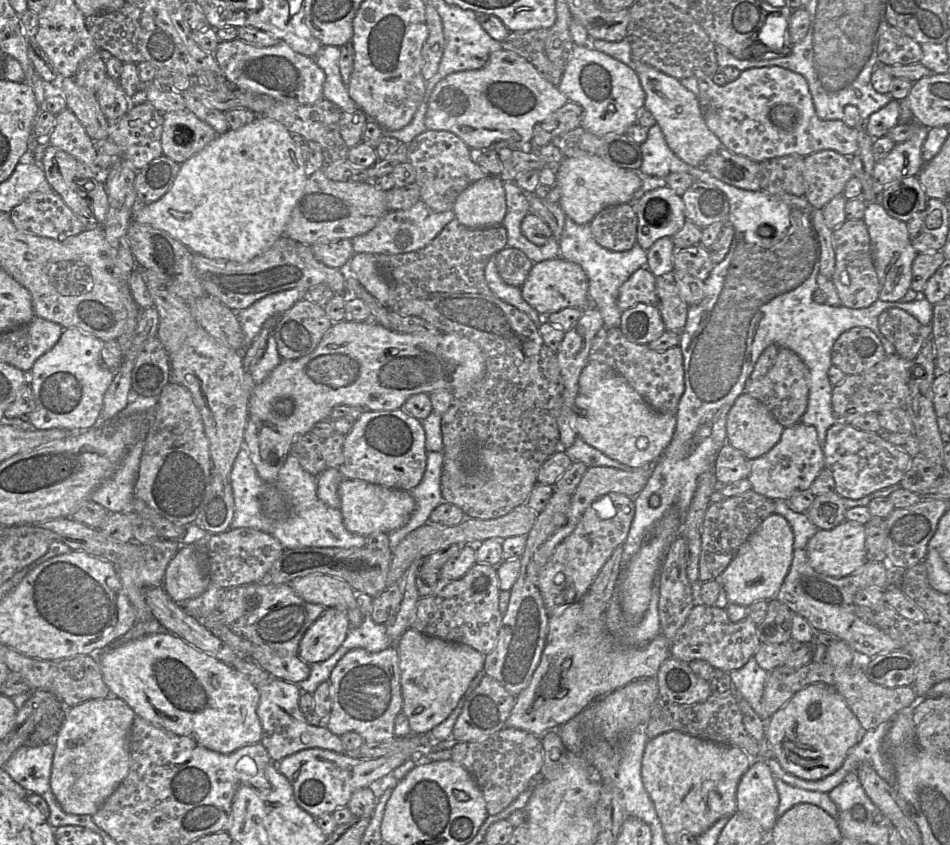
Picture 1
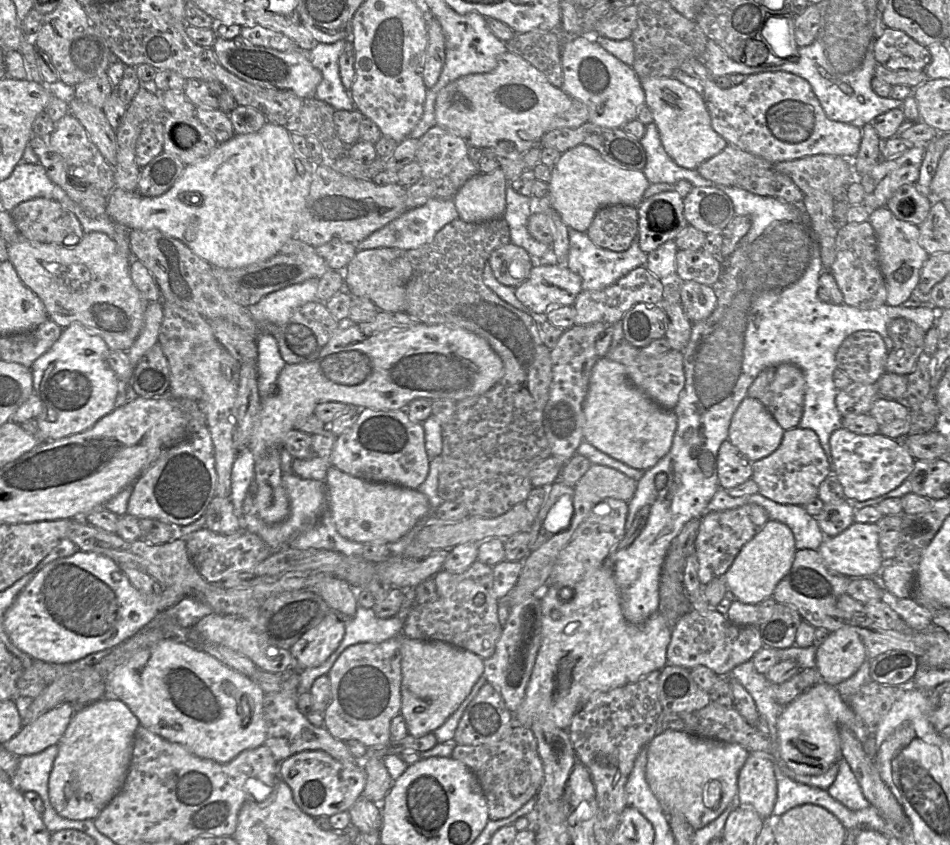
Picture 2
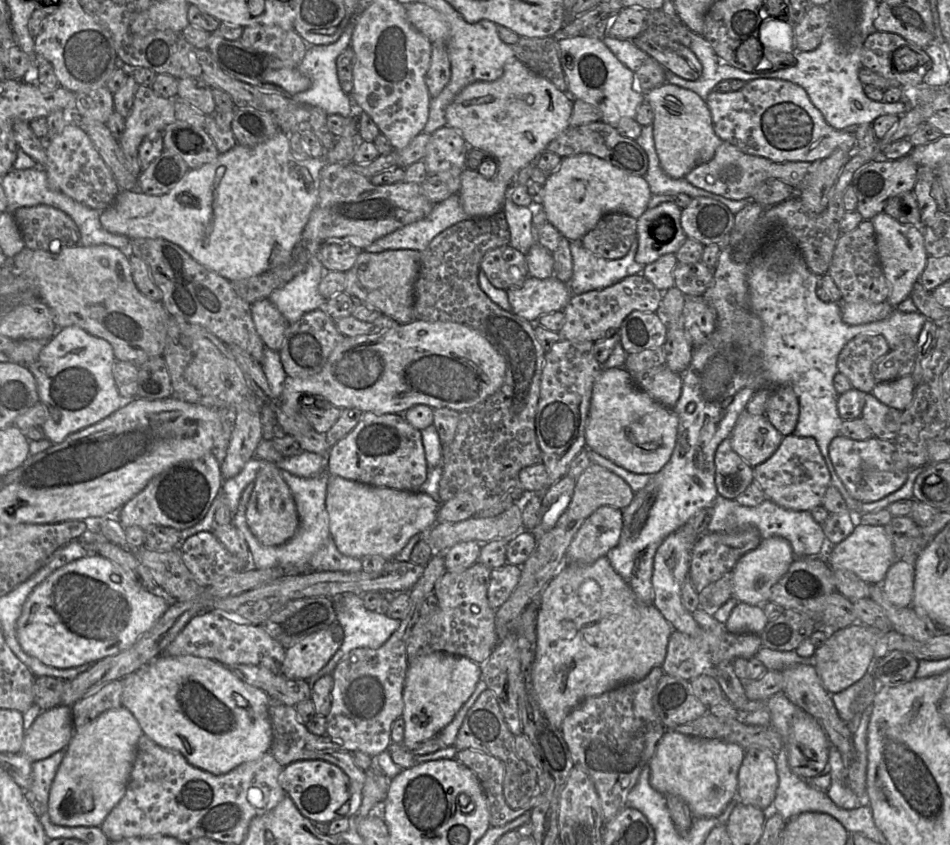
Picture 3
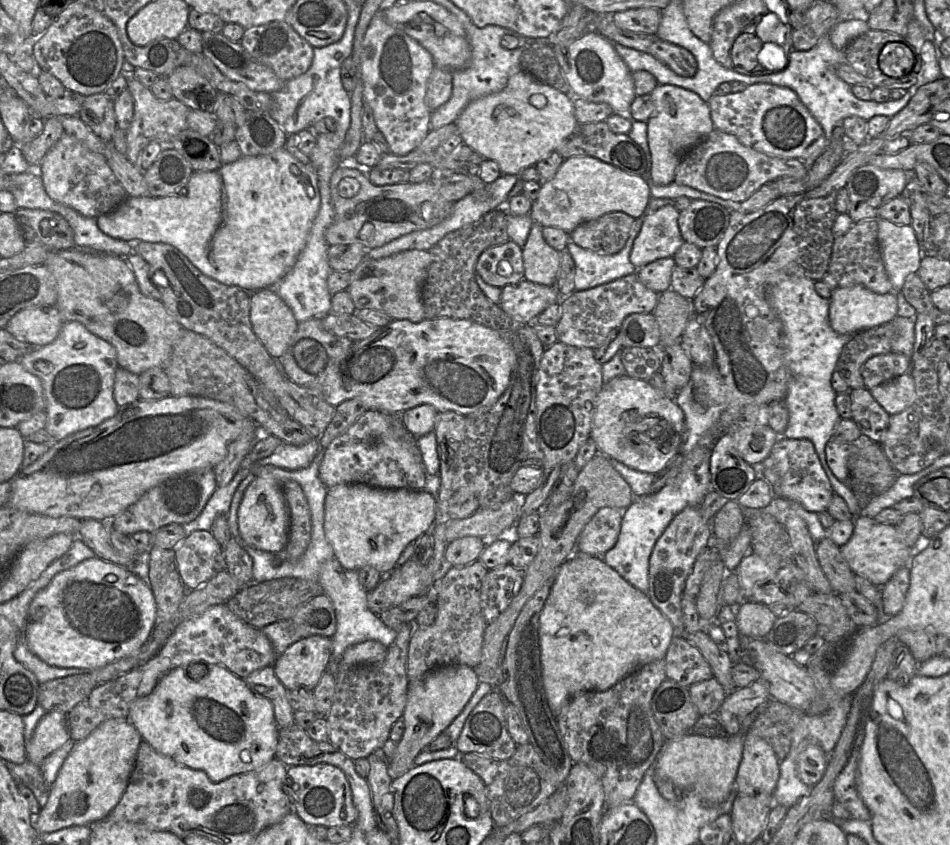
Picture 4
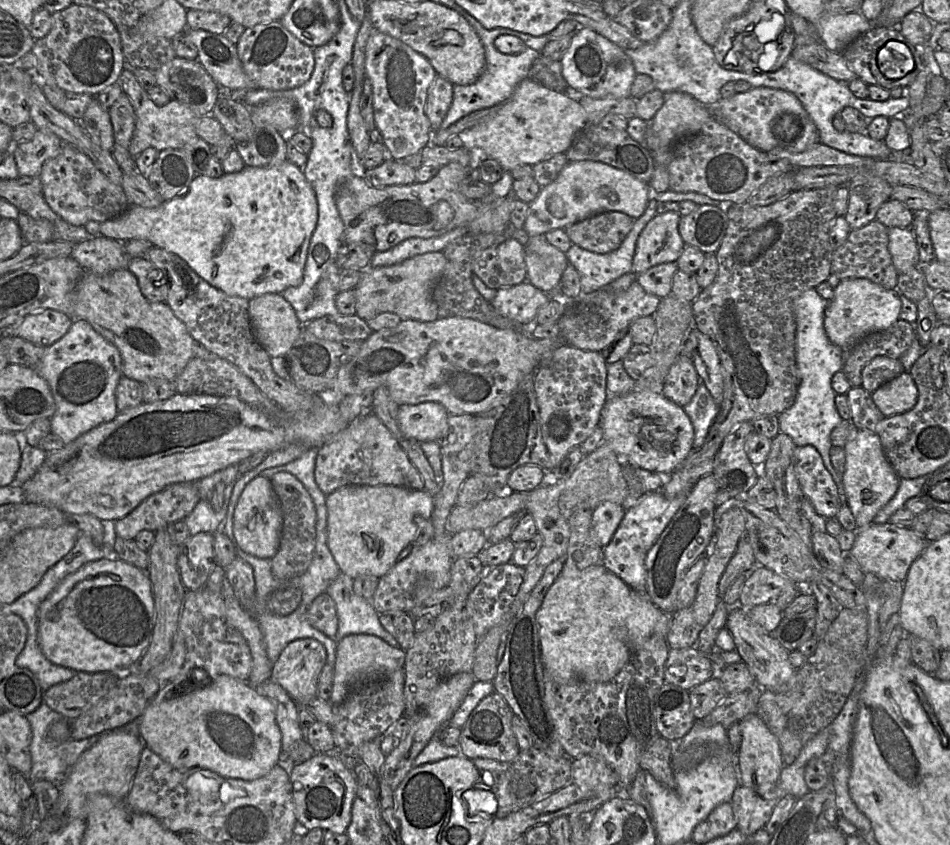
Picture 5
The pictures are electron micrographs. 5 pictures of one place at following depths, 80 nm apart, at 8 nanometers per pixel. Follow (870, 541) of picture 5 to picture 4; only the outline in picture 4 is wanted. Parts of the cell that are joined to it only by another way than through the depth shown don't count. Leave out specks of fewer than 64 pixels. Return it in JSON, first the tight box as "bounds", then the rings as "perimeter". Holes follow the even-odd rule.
{"bounds":[840,516,912,587],"perimeter":[[[868,516],[854,517],[854,532],[840,551],[855,575],[869,580],[877,587],[883,587],[901,567],[911,563],[912,550],[898,537],[896,527],[877,522]]]}

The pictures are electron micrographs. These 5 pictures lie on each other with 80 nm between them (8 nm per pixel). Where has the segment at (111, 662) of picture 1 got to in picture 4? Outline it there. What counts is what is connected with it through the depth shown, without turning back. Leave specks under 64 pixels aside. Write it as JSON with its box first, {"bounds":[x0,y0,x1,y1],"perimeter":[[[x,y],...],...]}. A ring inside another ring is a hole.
{"bounds":[128,663,279,782],"perimeter":[[[195,663],[191,667],[172,669],[150,694],[138,697],[130,705],[128,719],[142,739],[155,751],[170,757],[176,763],[204,771],[212,782],[257,770],[275,758],[279,727],[271,701],[256,696],[243,679],[223,666]]]}

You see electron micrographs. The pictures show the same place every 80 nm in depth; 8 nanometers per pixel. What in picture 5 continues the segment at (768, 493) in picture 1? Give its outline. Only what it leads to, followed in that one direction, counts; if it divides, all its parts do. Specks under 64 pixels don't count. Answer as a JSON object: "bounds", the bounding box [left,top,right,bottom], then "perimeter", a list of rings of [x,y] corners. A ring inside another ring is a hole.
{"bounds":[794,445,843,519],"perimeter":[[[812,445],[797,446],[794,459],[795,473],[804,497],[820,516],[825,519],[836,517],[843,498],[820,453]]]}

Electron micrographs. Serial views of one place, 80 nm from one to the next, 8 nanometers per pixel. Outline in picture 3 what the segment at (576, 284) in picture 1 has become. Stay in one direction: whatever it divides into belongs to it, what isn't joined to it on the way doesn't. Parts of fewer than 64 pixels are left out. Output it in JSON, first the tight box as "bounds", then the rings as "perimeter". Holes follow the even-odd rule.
{"bounds":[507,275,572,322],"perimeter":[[[554,275],[547,279],[529,276],[521,284],[511,286],[507,293],[511,312],[530,322],[536,322],[550,309],[564,308],[572,296],[569,284]]]}

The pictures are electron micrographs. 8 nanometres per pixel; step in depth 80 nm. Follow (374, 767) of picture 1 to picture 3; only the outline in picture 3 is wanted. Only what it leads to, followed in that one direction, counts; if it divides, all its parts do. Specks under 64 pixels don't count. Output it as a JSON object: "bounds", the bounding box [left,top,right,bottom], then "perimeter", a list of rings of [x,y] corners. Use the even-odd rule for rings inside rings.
{"bounds":[279,760,362,823],"perimeter":[[[302,760],[283,767],[279,775],[279,783],[291,798],[299,812],[312,822],[329,823],[335,819],[350,819],[359,813],[362,792],[357,791],[349,777],[338,766],[324,760]]]}

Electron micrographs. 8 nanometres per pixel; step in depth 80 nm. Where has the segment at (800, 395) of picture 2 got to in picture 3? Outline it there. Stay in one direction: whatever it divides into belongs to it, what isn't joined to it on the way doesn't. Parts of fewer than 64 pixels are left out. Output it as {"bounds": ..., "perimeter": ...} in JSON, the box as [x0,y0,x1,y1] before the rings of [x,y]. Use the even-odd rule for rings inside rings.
{"bounds":[765,385,799,436],"perimeter":[[[782,385],[772,391],[766,403],[765,415],[783,436],[794,432],[799,413],[799,399],[791,385]]]}

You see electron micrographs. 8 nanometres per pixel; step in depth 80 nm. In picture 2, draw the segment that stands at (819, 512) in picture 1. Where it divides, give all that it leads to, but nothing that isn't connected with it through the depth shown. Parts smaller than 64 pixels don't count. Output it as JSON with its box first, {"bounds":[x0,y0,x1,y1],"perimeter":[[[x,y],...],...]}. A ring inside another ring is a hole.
{"bounds":[814,499,855,537],"perimeter":[[[844,499],[837,503],[824,504],[821,512],[814,518],[826,537],[834,537],[855,522],[853,515],[853,506]]]}

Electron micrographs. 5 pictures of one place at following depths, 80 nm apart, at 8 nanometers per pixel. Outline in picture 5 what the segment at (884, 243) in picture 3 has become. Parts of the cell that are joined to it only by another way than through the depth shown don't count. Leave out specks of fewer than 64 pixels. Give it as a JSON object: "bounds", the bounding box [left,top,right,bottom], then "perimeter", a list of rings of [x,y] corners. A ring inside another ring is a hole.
{"bounds":[888,227,920,275],"perimeter":[[[892,227],[888,236],[889,252],[898,275],[917,267],[920,256],[913,229]]]}

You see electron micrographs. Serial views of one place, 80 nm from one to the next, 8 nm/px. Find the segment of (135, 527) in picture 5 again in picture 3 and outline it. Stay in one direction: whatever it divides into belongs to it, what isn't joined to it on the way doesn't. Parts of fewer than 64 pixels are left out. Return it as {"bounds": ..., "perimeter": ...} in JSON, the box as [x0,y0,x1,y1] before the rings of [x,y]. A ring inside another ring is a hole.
{"bounds":[116,452,224,532],"perimeter":[[[209,452],[199,459],[172,466],[154,476],[140,493],[118,511],[116,518],[123,529],[137,526],[144,532],[149,526],[165,526],[181,531],[196,525],[222,490],[224,480],[220,464],[214,453]]]}

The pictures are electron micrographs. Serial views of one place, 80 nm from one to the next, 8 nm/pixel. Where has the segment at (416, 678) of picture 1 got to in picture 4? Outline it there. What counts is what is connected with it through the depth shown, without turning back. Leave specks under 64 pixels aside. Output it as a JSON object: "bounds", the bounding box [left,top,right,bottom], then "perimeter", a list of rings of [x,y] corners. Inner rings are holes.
{"bounds":[388,665,479,780],"perimeter":[[[466,665],[439,667],[419,681],[409,683],[406,708],[402,716],[405,731],[393,757],[388,761],[388,774],[392,780],[401,777],[414,766],[415,758],[461,713],[479,683],[475,669]]]}

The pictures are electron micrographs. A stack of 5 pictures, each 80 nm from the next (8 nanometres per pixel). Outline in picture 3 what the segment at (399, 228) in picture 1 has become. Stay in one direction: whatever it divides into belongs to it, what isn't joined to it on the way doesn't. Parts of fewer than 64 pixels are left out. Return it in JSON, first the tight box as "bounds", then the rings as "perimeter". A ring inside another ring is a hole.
{"bounds":[363,194,470,253],"perimeter":[[[458,194],[434,204],[430,214],[375,240],[363,251],[380,253],[386,250],[412,249],[422,252],[430,242],[447,228],[470,219],[465,213]]]}

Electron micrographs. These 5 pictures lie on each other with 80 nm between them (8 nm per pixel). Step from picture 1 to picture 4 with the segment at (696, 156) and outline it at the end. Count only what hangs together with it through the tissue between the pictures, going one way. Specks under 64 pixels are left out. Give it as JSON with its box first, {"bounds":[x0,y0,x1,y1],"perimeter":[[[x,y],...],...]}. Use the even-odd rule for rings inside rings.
{"bounds":[647,84,715,186],"perimeter":[[[659,84],[649,95],[654,104],[654,112],[647,122],[651,154],[649,179],[655,185],[666,186],[674,182],[682,157],[715,128],[707,102],[695,92],[674,85]]]}

